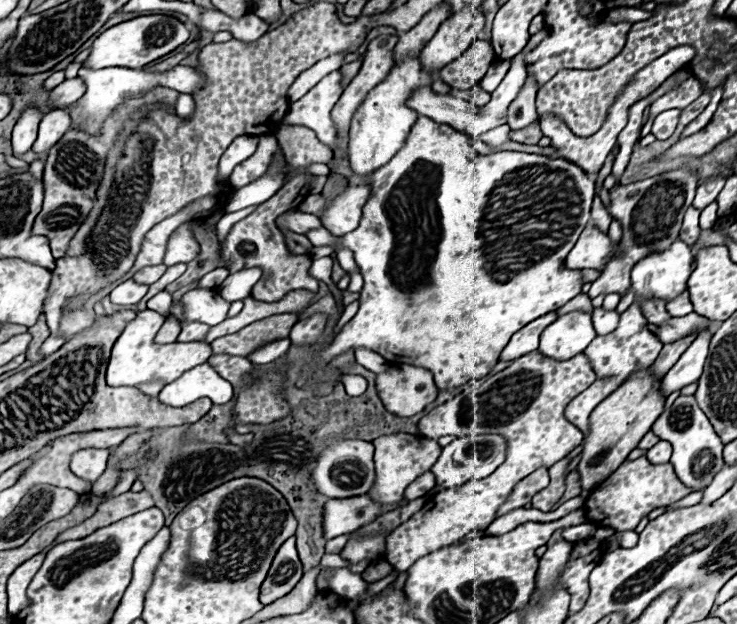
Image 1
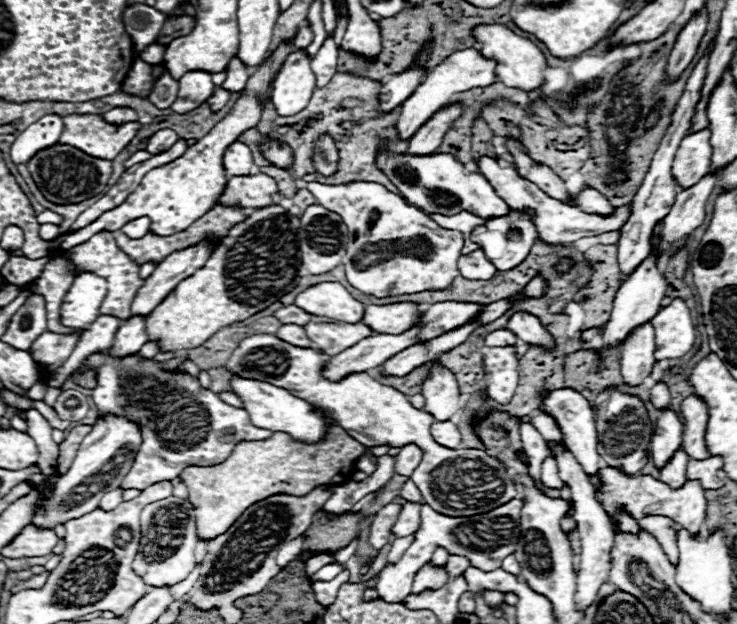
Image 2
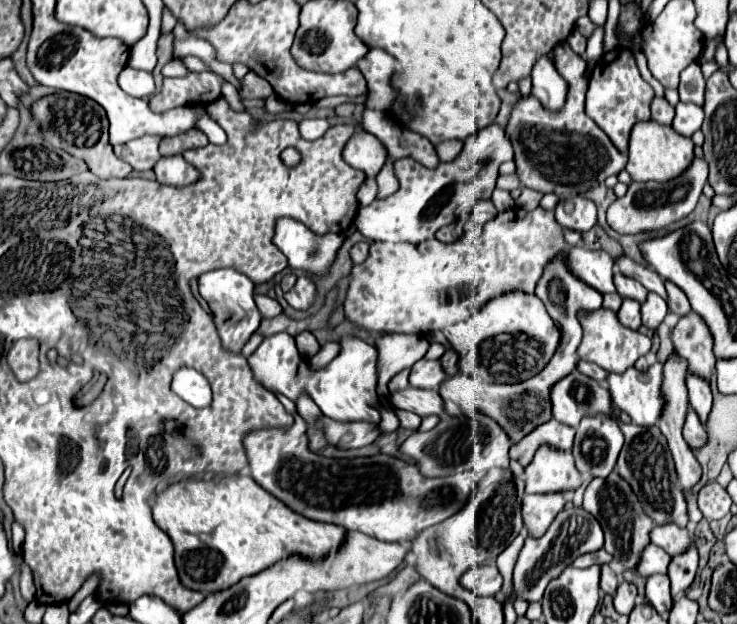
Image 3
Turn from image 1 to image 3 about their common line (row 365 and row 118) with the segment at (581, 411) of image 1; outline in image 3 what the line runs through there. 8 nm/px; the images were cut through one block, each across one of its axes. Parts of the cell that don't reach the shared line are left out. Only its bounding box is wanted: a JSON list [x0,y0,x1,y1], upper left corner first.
[586,48,654,152]

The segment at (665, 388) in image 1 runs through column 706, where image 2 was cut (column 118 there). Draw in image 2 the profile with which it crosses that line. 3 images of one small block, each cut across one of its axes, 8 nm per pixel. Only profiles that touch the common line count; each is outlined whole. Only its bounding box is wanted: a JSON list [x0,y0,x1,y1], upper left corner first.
[112,316,148,356]

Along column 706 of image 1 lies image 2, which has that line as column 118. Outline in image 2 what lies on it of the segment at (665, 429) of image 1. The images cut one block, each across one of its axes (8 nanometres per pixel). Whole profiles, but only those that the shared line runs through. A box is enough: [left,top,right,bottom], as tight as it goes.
[34,416,142,528]

